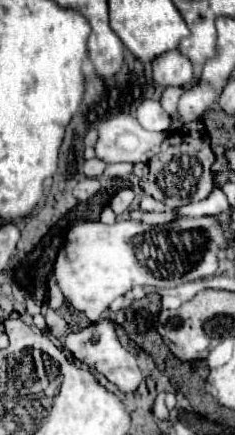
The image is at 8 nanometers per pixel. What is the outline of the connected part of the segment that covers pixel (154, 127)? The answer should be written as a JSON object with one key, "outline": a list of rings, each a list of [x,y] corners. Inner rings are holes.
{"outline":[[[145,99],[137,107],[135,117],[141,123],[141,127],[147,131],[167,131],[169,123],[171,123],[169,115],[163,111],[159,101],[153,101],[153,99]]]}

